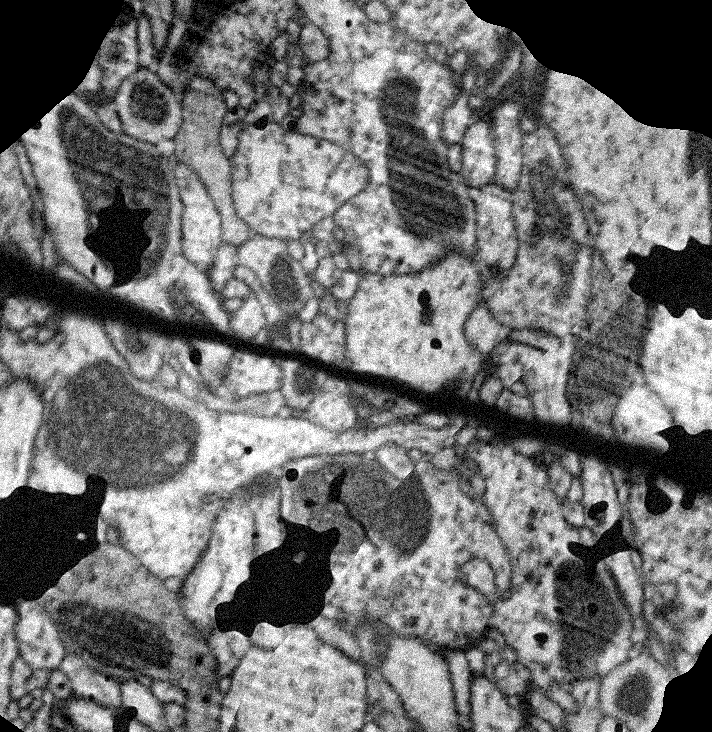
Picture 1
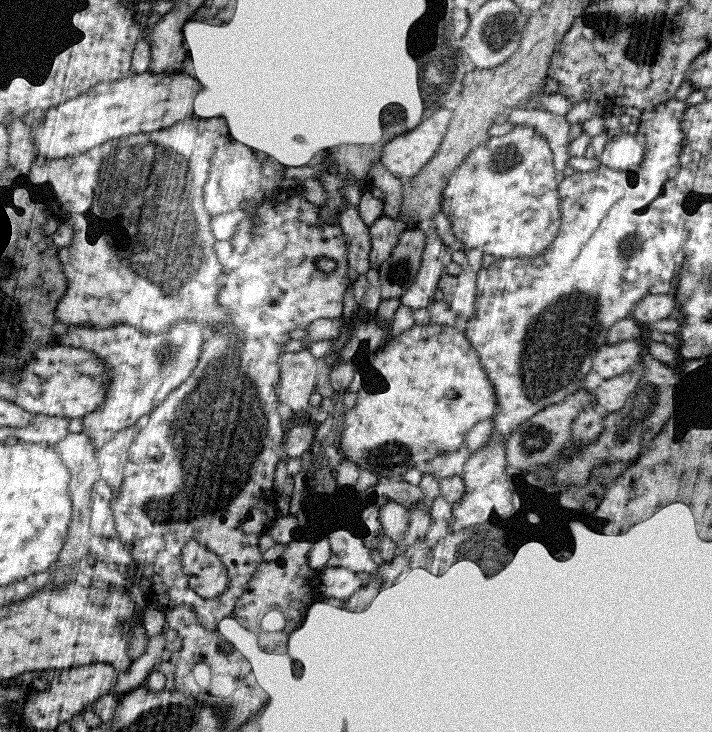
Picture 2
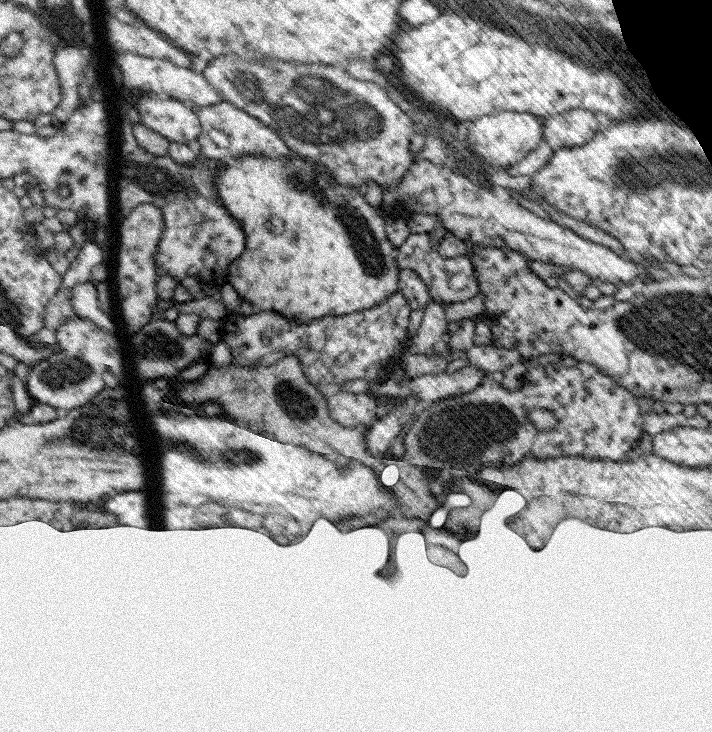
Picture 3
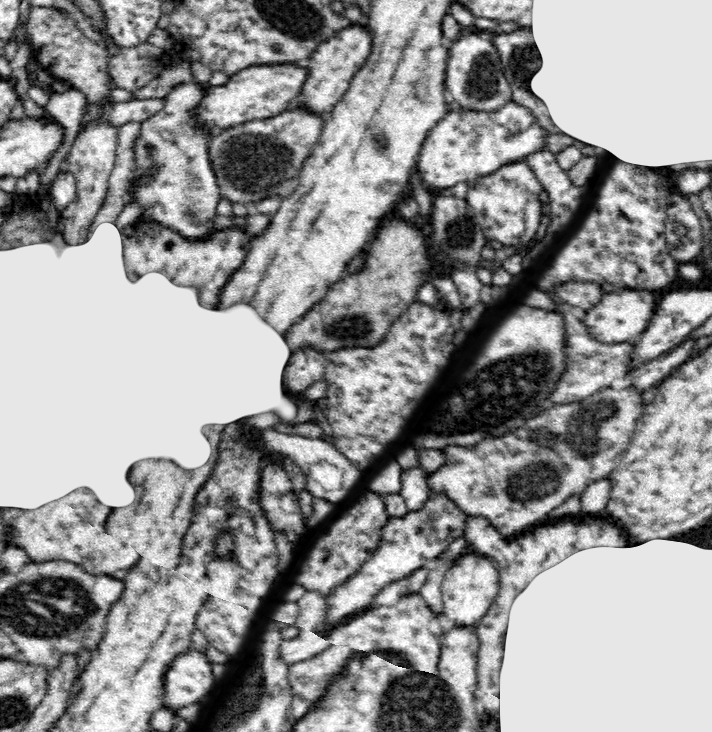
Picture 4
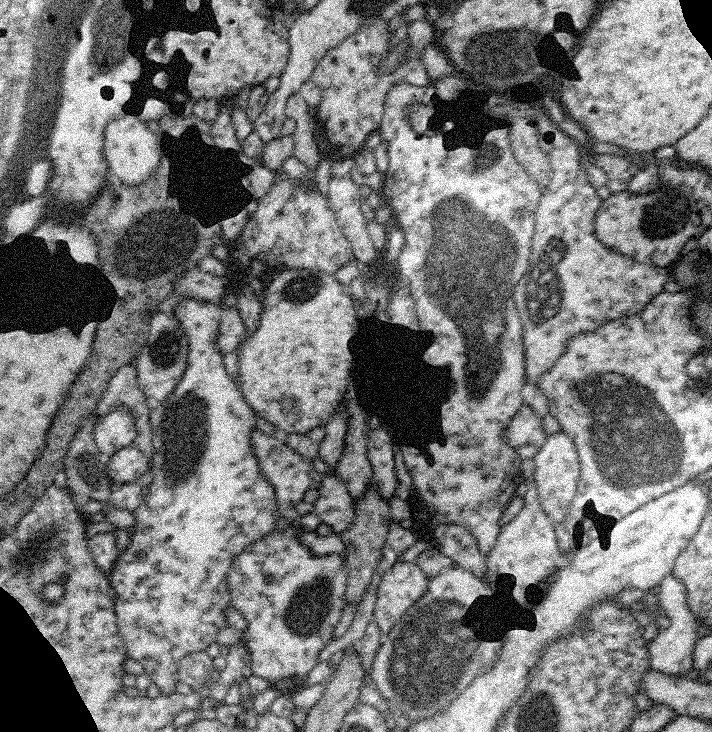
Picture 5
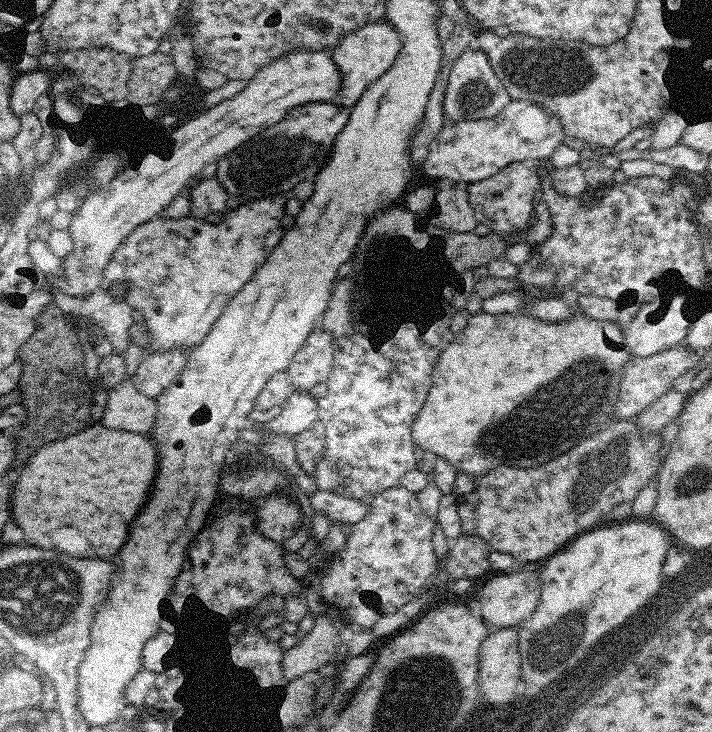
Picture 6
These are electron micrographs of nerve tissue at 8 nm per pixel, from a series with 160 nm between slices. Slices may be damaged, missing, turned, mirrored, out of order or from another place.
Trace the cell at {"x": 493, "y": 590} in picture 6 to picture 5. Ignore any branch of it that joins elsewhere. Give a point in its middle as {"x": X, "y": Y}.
{"x": 132, "y": 152}

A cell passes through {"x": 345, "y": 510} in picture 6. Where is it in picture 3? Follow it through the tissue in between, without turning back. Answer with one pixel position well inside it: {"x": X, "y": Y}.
{"x": 418, "y": 252}

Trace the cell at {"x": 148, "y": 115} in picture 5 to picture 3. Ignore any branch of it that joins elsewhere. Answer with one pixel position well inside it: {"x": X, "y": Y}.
{"x": 572, "y": 127}

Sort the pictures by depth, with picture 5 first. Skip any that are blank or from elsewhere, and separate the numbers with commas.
5, 2, 1, 3, 4, 6

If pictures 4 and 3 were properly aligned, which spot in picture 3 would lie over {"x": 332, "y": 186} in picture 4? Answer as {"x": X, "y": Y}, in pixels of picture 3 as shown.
{"x": 186, "y": 468}

